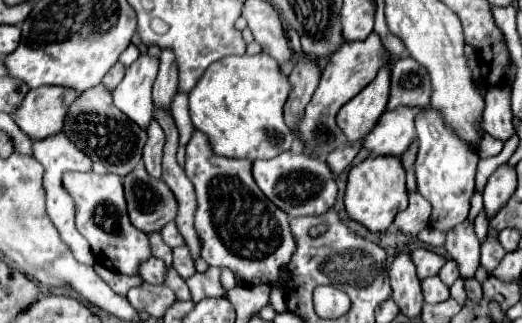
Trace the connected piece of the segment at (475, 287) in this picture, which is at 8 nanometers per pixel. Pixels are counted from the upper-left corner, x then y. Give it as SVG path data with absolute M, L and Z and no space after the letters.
M471 279L465 283L467 297L473 302L478 303L482 297L481 284L475 279Z

